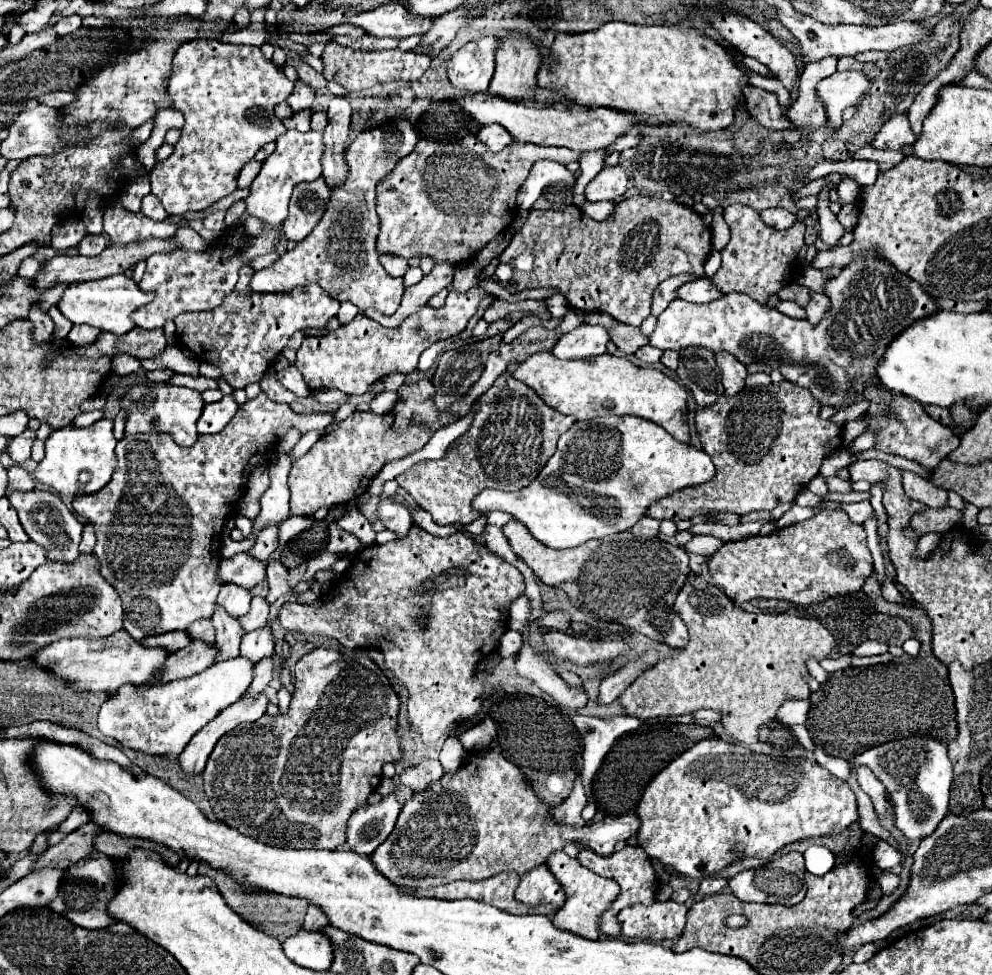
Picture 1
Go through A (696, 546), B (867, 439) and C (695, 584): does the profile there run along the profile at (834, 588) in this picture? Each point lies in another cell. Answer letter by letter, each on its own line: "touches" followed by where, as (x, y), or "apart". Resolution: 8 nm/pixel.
A: touches (716, 551)
B: apart
C: touches (721, 589)

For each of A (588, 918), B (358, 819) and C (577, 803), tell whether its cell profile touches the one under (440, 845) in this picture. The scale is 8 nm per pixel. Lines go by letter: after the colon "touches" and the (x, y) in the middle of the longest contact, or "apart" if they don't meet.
A: touches (551, 853)
B: touches (388, 835)
C: touches (560, 823)

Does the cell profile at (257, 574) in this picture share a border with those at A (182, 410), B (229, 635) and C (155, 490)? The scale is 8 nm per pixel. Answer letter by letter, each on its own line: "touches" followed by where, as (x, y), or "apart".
A: apart
B: apart
C: touches (217, 572)

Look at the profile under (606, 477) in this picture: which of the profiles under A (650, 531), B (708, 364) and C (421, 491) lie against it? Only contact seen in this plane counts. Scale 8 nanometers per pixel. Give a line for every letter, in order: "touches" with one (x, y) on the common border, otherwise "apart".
A: touches (638, 521)
B: apart
C: touches (522, 487)

